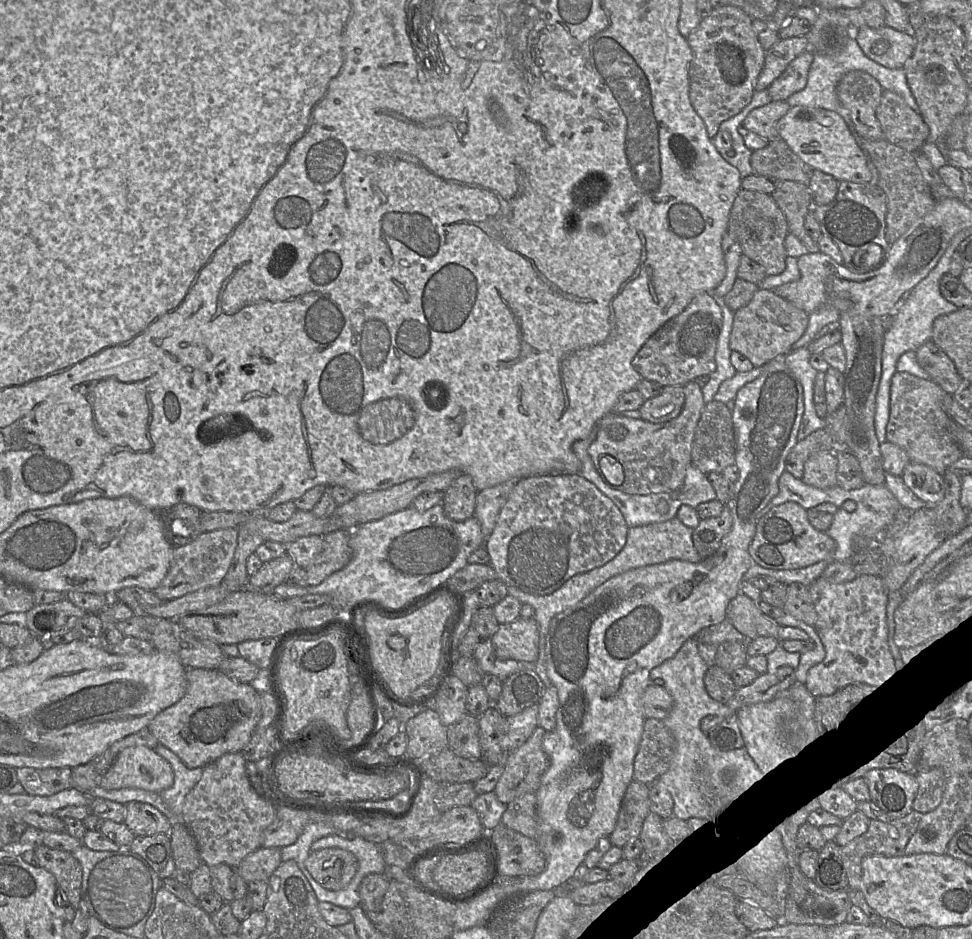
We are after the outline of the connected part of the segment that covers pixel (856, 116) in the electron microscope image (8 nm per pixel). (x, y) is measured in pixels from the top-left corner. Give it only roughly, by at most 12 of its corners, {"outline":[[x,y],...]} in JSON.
{"outline":[[861,70],[837,83],[838,100],[863,139],[883,139],[883,90]]}

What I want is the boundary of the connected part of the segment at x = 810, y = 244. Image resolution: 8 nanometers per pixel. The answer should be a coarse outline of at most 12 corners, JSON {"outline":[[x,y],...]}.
{"outline":[[781,181],[770,195],[789,233],[809,253],[820,252],[804,229],[814,205],[808,186]]}

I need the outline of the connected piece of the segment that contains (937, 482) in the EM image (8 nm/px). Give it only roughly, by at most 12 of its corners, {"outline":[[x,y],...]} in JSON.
{"outline":[[908,462],[905,485],[927,507],[944,496],[944,473]]}

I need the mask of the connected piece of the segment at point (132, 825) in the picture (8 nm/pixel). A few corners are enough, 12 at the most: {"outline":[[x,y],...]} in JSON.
{"outline":[[123,804],[135,836],[169,834],[171,821],[154,806]]}

